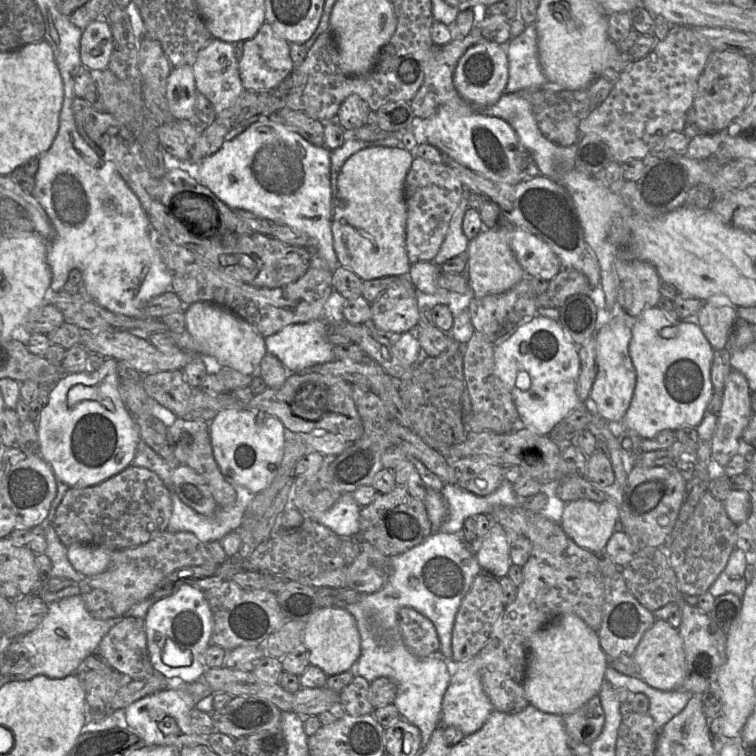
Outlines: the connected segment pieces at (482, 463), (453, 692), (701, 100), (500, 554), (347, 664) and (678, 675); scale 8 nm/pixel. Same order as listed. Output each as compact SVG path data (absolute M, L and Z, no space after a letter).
M479 457L448 459L458 487L479 496L493 493L504 480L502 467Z
M478 654L461 663L452 661L447 661L447 663L450 667L451 680L442 700L440 726L456 727L464 736L467 736L481 729L494 708L482 686Z
M713 51L700 74L693 108L695 125L701 132L713 133L724 129L738 117L755 91L751 76L752 59L734 51Z
M494 523L487 536L471 544L482 570L500 579L508 576L511 563L510 540L504 528Z
M321 607L307 622L303 646L308 652L310 665L319 667L327 676L348 671L357 662L361 654L361 640L355 618L340 607Z
M656 620L638 643L632 658L639 668L639 677L653 688L670 691L681 689L685 676L685 649L678 629L667 620Z

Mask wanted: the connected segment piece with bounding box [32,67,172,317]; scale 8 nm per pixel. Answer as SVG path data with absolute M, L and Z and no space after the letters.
M71 67L67 68L59 128L50 148L39 157L32 192L55 229L55 238L47 241L47 261L52 275L50 288L55 292L63 290L70 271L77 268L82 273L82 283L78 285L83 285L89 298L113 313L142 317L142 309L148 301L172 289L172 277L151 240L151 223L138 197L121 177L116 165L103 159L78 132L72 110L74 80Z

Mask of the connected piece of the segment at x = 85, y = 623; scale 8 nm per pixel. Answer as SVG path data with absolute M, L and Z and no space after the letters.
M75 595L60 601L48 604L48 612L41 623L30 633L15 638L32 655L32 665L23 674L6 676L8 678L21 678L30 680L37 675L44 675L52 679L62 679L82 667L83 661L97 651L103 636L121 618L100 620L92 617L87 611L81 596Z

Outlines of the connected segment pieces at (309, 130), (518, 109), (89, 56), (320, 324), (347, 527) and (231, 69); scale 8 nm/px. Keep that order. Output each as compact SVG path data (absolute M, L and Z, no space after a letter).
M286 107L271 117L301 135L311 144L324 146L325 126L323 122Z
M520 91L515 93L503 93L496 104L490 107L475 108L474 111L486 116L498 117L508 122L514 129L521 146L531 152L534 162L537 164L539 174L556 181L562 169L575 167L575 154L578 141L571 146L559 146L550 142L539 130L530 104L531 91Z
M103 18L92 21L82 31L80 40L81 63L90 70L108 68L113 50L113 35Z
M333 290L323 307L323 317L306 323L291 324L279 332L265 338L267 354L276 356L289 373L298 373L315 365L334 360L334 346L328 340L332 325L338 325L344 320L343 306L346 299Z
M349 492L343 493L327 511L306 518L328 527L341 538L355 538L360 534L361 509L352 492Z
M212 38L199 50L192 64L196 89L212 103L216 114L228 109L245 90L239 72L239 62L230 42Z

